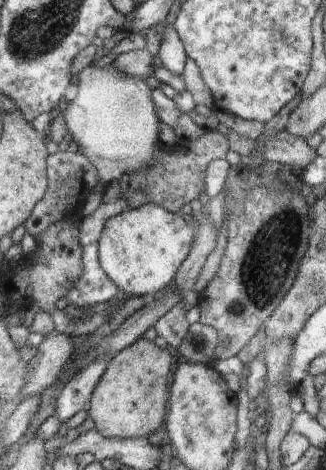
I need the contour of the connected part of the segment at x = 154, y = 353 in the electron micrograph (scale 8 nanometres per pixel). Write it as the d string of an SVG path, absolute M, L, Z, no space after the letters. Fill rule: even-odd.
M142 337L106 362L105 375L94 390L88 417L104 437L149 438L162 424L168 404L170 356L153 341Z

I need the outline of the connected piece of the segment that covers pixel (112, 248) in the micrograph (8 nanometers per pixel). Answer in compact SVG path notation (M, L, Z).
M160 204L129 208L106 222L100 237L100 264L105 274L132 297L154 298L164 291L176 276L178 266L192 250L196 238L197 217L207 219L207 207L196 215L195 226L186 226L180 215L166 211Z

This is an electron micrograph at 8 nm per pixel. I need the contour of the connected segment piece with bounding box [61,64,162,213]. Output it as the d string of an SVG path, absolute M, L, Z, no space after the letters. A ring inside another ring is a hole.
M112 64L102 68L90 65L76 77L76 91L61 109L68 133L79 146L79 152L93 165L98 176L94 190L84 200L84 213L91 212L102 202L104 191L114 178L125 181L126 174L142 172L144 164L156 162L156 150L158 146L162 146L162 120L158 118L158 112L154 112L156 104L146 80L121 74ZM104 146L108 150L108 158L104 158Z

